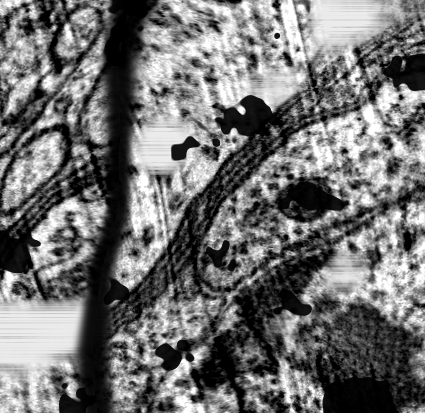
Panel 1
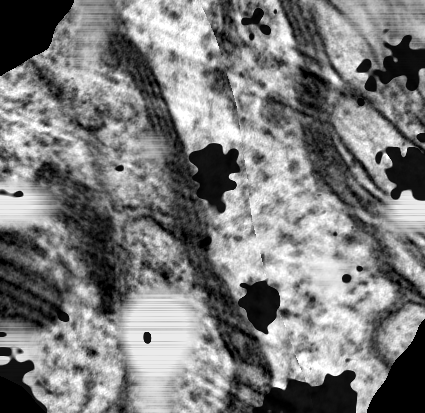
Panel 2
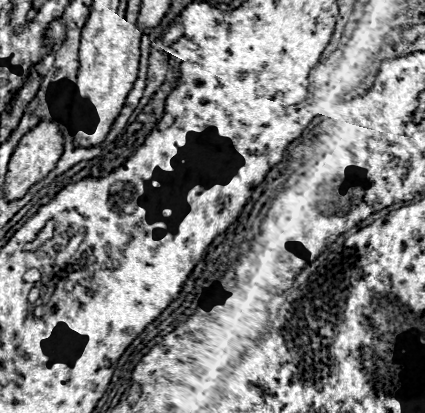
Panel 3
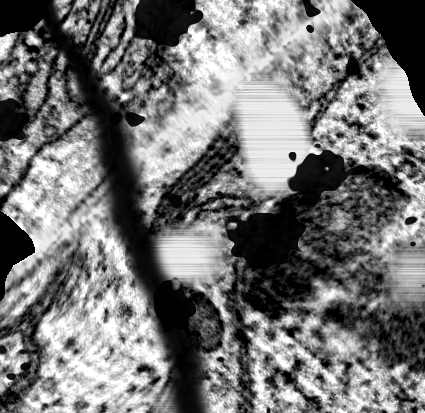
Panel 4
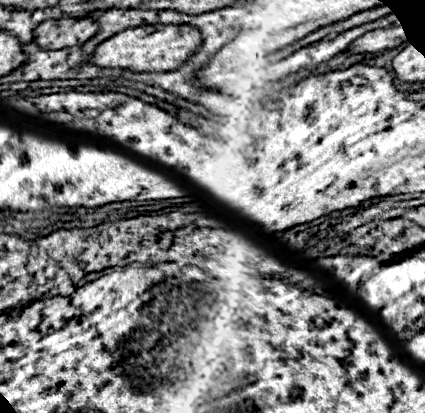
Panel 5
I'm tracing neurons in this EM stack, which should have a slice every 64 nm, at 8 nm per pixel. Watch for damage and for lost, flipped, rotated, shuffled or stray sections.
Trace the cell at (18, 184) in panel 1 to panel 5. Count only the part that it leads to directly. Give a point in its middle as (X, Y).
(158, 49)

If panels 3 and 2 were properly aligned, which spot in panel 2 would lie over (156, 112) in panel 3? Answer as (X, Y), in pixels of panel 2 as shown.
(335, 182)

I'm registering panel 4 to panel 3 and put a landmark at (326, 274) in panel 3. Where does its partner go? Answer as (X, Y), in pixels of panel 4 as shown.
(267, 275)

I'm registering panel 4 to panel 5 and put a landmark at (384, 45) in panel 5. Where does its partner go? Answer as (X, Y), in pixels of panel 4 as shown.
(14, 312)

